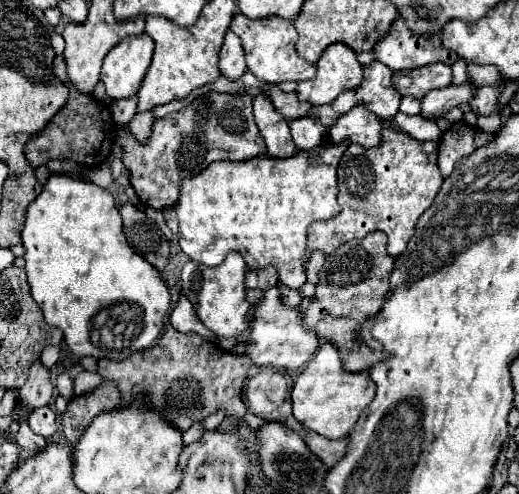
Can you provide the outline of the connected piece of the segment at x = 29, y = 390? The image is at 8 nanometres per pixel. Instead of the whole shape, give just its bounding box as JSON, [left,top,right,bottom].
[18,358,54,410]

